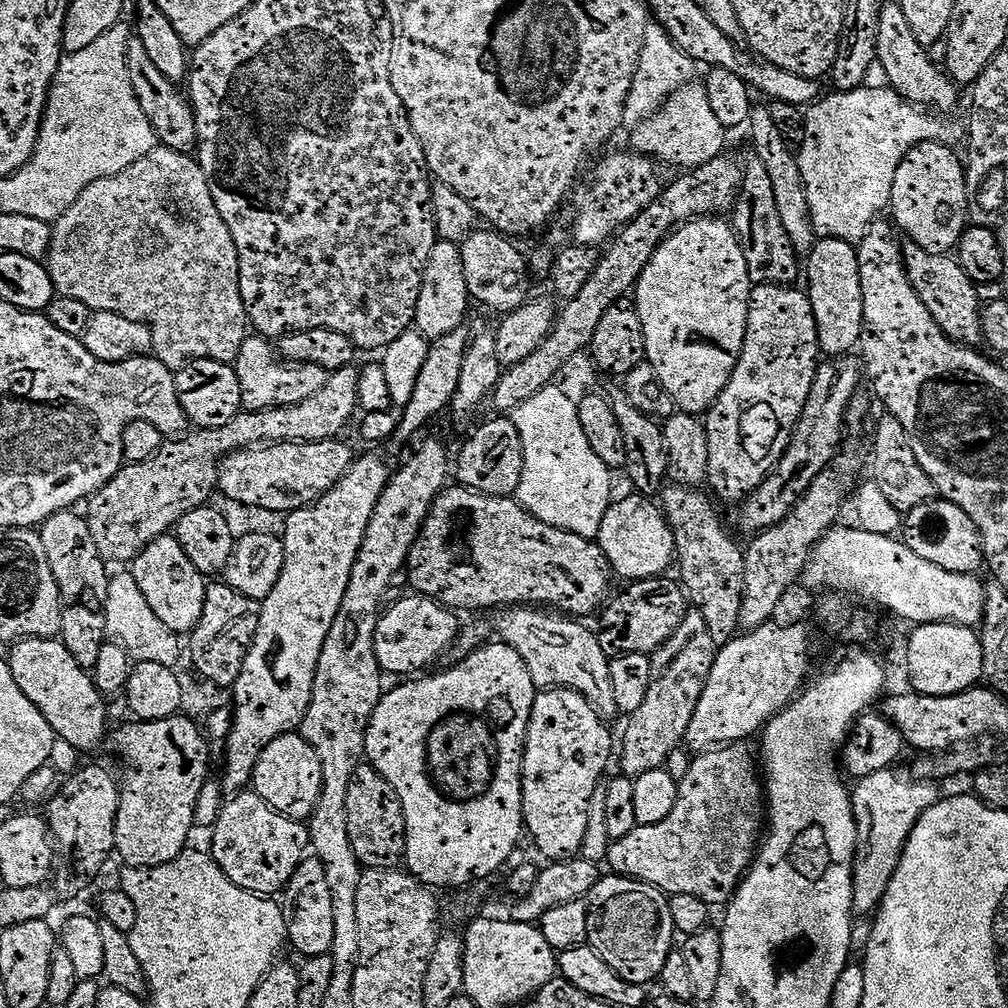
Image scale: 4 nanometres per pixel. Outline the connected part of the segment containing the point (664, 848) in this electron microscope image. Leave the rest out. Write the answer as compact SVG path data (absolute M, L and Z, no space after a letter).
M744 742L713 746L693 755L686 776L678 783L678 802L667 818L657 824L642 824L626 838L613 840L607 867L615 875L632 876L662 889L669 897L693 896L710 906L727 905L736 895L741 880L748 874L762 840L760 827L766 824L766 788L758 771L758 760L752 757Z

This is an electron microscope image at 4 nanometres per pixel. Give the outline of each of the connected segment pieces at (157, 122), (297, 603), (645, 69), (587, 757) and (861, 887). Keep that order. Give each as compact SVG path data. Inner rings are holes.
M137 36L131 37L128 41L127 68L130 70L131 85L134 86L139 105L156 129L161 145L176 151L191 151L198 142L196 112L192 108L192 103L181 89L178 90L179 85L175 81L162 74Z
M357 455L346 474L324 496L318 497L315 504L287 513L282 531L284 542L284 565L282 578L278 578L274 590L260 605L260 621L254 634L254 642L242 662L242 674L230 689L232 700L236 703L232 717L232 729L226 741L228 753L224 756L224 776L222 787L225 793L232 794L251 785L252 775L258 758L274 738L296 732L303 725L306 710L314 690L314 674L318 670L318 658L322 658L322 646L326 646L326 634L338 618L342 598L346 598L346 586L350 586L350 570L358 558L366 526L370 526L370 514L382 498L388 481L392 479L393 469L380 456Z
M650 22L646 26L646 38L642 38L642 54L638 58L638 66L634 74L634 82L630 86L630 94L624 107L624 124L635 126L650 118L660 109L668 96L689 83L696 72L697 65L666 34L660 24Z
M550 688L536 693L530 722L528 739L524 742L524 777L522 798L524 799L524 827L532 835L536 848L545 856L545 861L570 860L579 857L582 838L586 838L588 811L594 798L594 790L601 787L608 768L608 759L613 759L612 732L607 728L605 717L594 705L573 688Z
M887 768L878 774L861 776L851 789L852 813L856 819L856 855L852 861L852 911L864 918L880 907L900 861L908 835L912 833L921 812L941 799L937 785L930 780L917 779L912 774L899 776Z

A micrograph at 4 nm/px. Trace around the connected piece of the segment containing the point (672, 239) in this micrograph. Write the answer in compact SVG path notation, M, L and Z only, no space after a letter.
M693 218L677 227L667 240L663 240L659 250L650 258L646 270L636 281L634 289L634 303L638 310L638 318L642 318L642 330L646 338L645 357L658 370L658 378L662 386L674 398L677 409L681 412L693 414L707 413L708 409L716 403L717 398L722 394L724 387L730 382L732 371L736 369L738 358L742 354L742 346L746 338L746 326L748 325L748 303L752 301L753 290L752 279L746 266L746 254L740 245L740 239L736 236L736 229L724 218Z

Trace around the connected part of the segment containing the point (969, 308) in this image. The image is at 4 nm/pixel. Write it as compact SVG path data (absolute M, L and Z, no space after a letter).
M905 239L902 244L904 269L910 278L910 286L922 298L922 306L930 310L934 322L956 343L965 346L976 346L981 343L984 327L980 325L982 299L977 285L962 270L960 261L952 254L930 254L930 250L922 250L913 240Z

